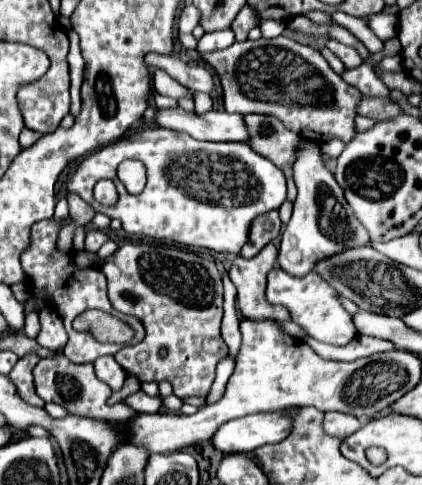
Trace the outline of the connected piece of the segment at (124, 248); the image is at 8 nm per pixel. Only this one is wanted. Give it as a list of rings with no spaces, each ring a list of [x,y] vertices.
[[[125,243],[113,255],[109,255],[101,267],[109,285],[109,301],[113,309],[137,317],[147,335],[139,345],[123,347],[115,353],[115,361],[139,381],[161,381],[167,379],[173,385],[173,393],[181,399],[189,395],[209,395],[211,383],[215,379],[215,367],[223,355],[227,355],[227,345],[219,335],[219,325],[223,317],[223,285],[217,267],[211,259],[187,253],[175,247],[151,245],[151,243]]]

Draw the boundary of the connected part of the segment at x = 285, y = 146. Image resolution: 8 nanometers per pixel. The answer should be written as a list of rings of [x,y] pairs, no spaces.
[[[245,115],[243,121],[249,133],[251,149],[273,161],[285,173],[287,197],[289,201],[293,201],[297,189],[291,177],[291,165],[295,161],[295,145],[301,141],[301,137],[271,115]]]

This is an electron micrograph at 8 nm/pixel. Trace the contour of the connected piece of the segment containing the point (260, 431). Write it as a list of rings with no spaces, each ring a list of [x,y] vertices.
[[[255,413],[223,423],[211,437],[211,445],[225,453],[251,455],[265,443],[279,443],[291,431],[291,421],[279,413]]]

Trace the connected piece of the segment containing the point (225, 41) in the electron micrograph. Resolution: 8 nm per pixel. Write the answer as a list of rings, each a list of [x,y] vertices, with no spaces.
[[[221,29],[221,31],[213,31],[213,33],[205,33],[201,39],[199,39],[199,45],[197,45],[197,51],[203,53],[203,51],[215,51],[215,49],[225,49],[229,45],[233,45],[235,41],[235,33],[231,29]]]

